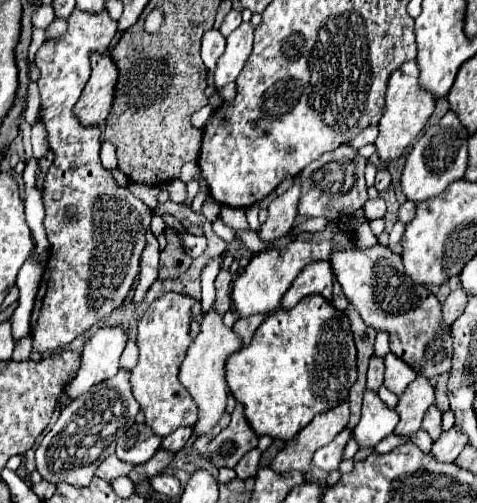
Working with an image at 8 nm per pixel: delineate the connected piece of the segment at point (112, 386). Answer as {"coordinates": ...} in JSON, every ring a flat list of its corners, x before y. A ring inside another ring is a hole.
{"coordinates":[[119,369,119,373,111,379,105,379,103,383,97,383,87,391,87,395,81,395,79,399,71,401,63,407,57,423,53,429,43,437,41,445,35,451,37,459,37,471,43,479,51,483,71,483,77,487,85,487,95,477,95,469,99,467,99,459,107,459,111,453,115,453,117,443,117,431,123,427,131,427,135,423,135,415,139,413,139,403,135,401,131,393,129,383,129,371],[87,437,99,437,99,445,89,447,85,441]]}

